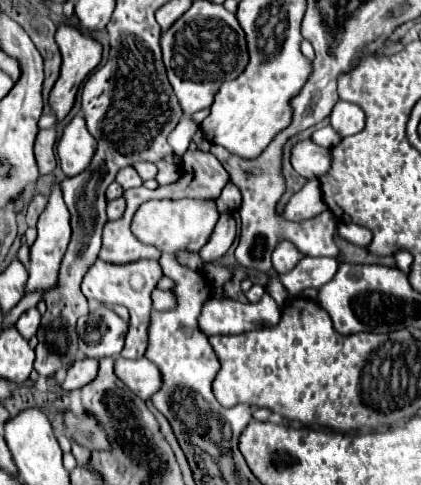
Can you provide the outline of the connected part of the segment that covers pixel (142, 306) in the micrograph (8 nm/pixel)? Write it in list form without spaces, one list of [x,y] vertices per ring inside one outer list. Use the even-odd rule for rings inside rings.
[[[97,259],[97,263],[93,263],[93,267],[89,267],[89,271],[85,273],[81,291],[87,299],[97,299],[101,303],[121,303],[131,313],[125,349],[121,351],[121,357],[125,359],[141,359],[147,351],[147,341],[149,341],[147,327],[152,307],[151,291],[155,289],[159,279],[161,279],[161,267],[157,261],[133,261],[127,265],[113,265]]]

